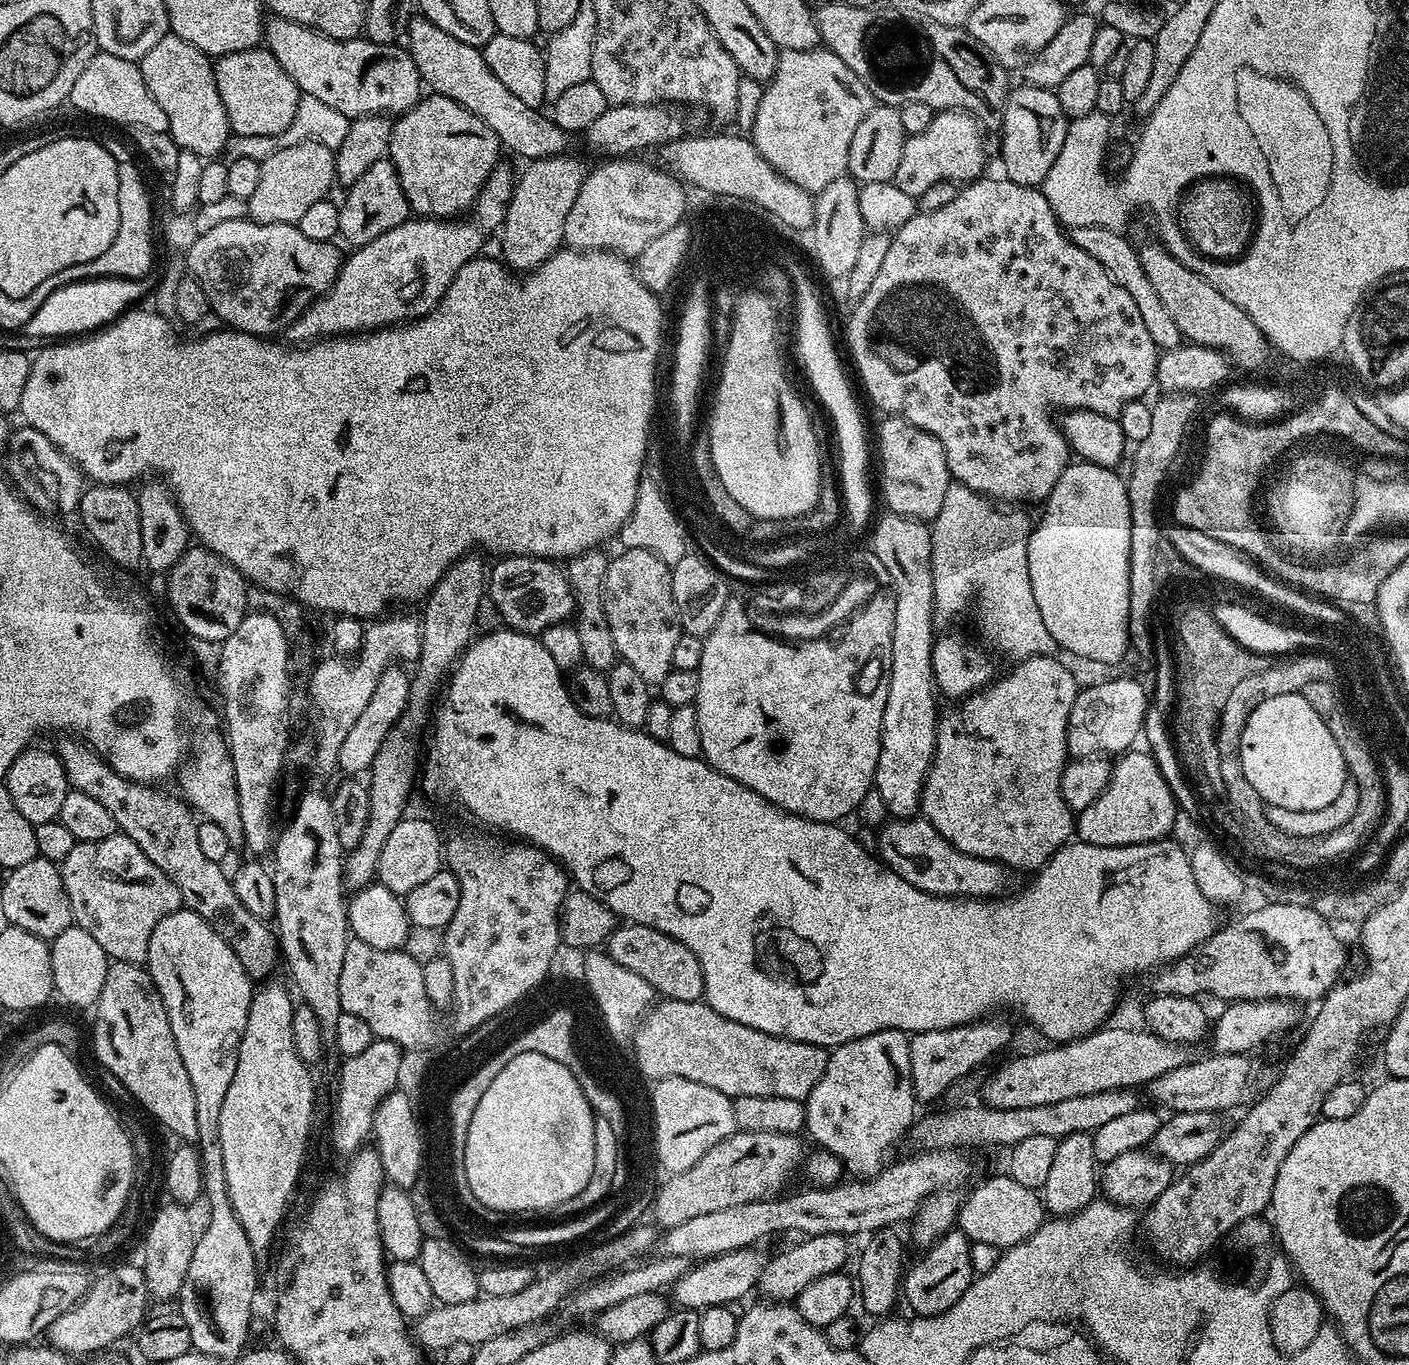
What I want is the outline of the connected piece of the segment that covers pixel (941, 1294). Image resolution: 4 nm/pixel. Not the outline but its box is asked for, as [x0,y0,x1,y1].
[902,1230,974,1316]

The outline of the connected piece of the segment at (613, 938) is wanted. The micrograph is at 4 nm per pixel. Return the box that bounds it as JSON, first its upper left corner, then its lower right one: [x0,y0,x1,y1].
[606,923,704,1002]

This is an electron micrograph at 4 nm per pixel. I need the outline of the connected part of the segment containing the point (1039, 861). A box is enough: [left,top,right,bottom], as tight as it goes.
[920,656,1078,870]

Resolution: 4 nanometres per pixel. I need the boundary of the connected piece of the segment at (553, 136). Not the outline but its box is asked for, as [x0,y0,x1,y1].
[406,18,569,162]

